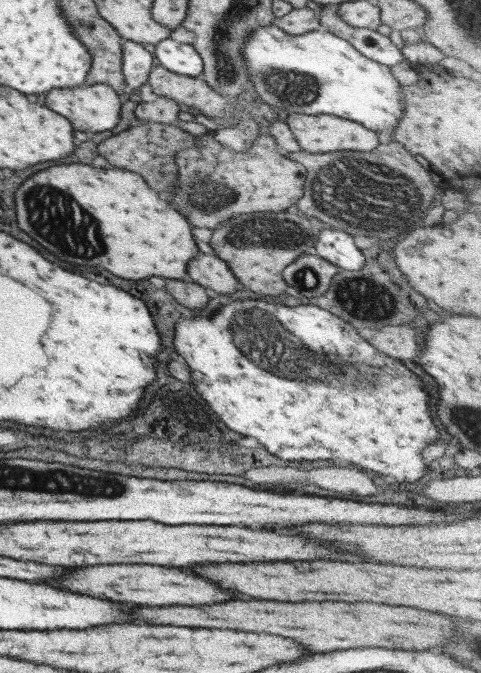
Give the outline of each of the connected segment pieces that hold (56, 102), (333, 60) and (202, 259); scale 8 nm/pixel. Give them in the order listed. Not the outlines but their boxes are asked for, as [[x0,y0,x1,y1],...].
[[46,84,122,133],[241,25,403,136],[188,252,240,296]]

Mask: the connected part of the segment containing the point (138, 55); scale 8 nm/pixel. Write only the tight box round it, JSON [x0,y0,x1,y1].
[122,40,154,90]

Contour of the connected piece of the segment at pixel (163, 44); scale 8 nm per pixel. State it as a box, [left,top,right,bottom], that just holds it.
[154,38,203,77]

